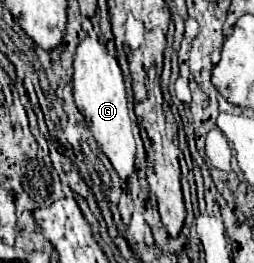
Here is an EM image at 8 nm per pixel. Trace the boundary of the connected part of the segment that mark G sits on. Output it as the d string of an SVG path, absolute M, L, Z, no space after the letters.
M88 37L78 45L78 53L74 57L74 101L78 111L84 115L100 151L110 159L120 179L126 181L134 173L136 157L136 145L128 117L128 99L118 61L98 39Z

